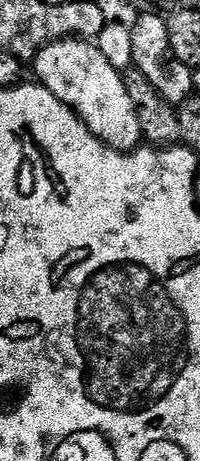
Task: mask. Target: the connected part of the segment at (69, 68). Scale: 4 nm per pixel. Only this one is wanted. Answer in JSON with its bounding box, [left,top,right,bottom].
[31,38,142,151]

